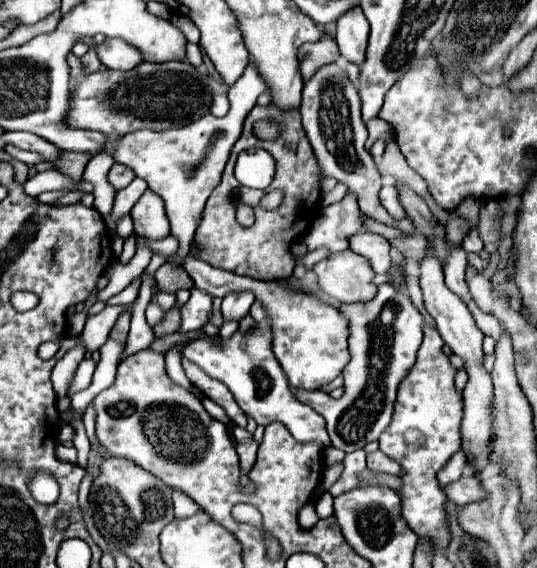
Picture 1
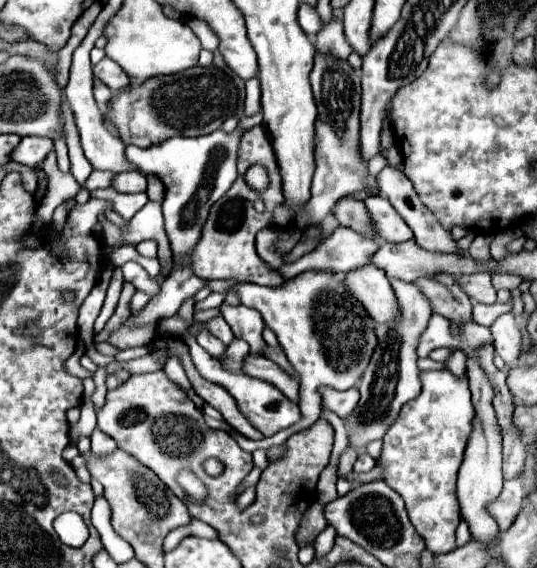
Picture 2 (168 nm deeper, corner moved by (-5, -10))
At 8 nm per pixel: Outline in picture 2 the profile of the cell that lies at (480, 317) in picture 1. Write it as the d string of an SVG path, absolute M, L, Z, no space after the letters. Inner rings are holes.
M496 303L496 305L474 305L472 309L472 319L478 325L490 327L494 323L494 319L506 311L510 311L512 305L510 303Z

